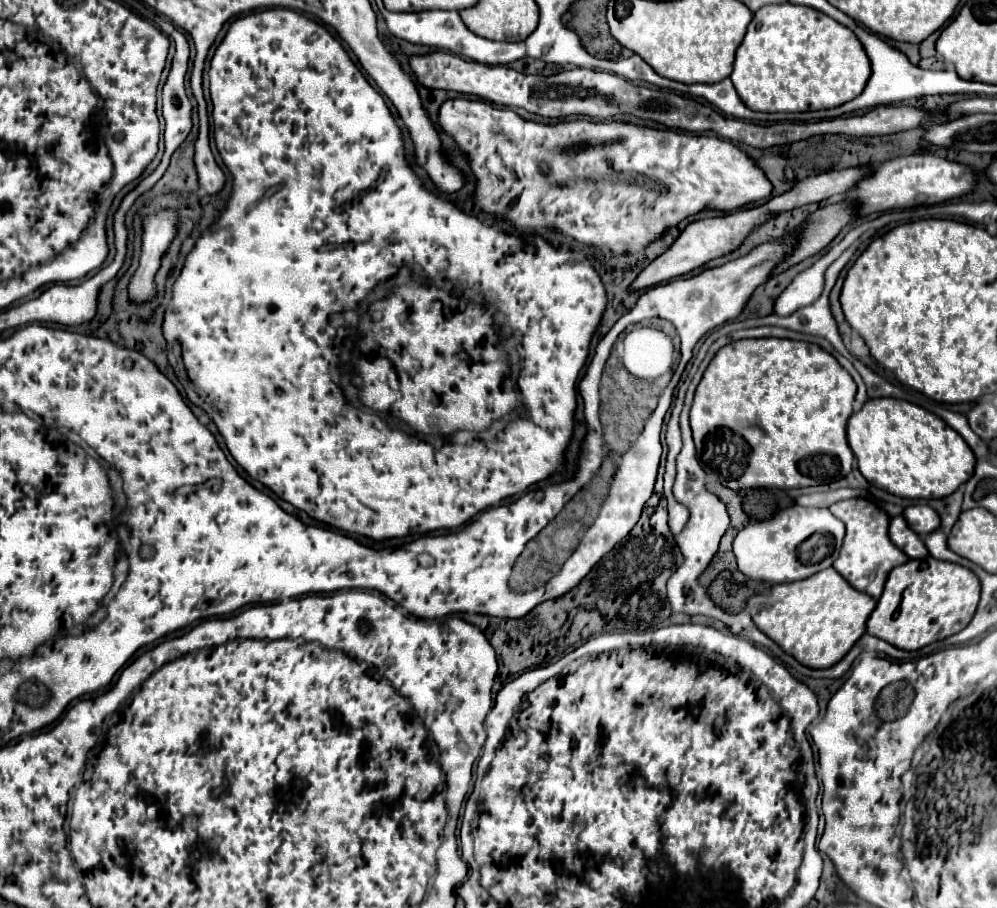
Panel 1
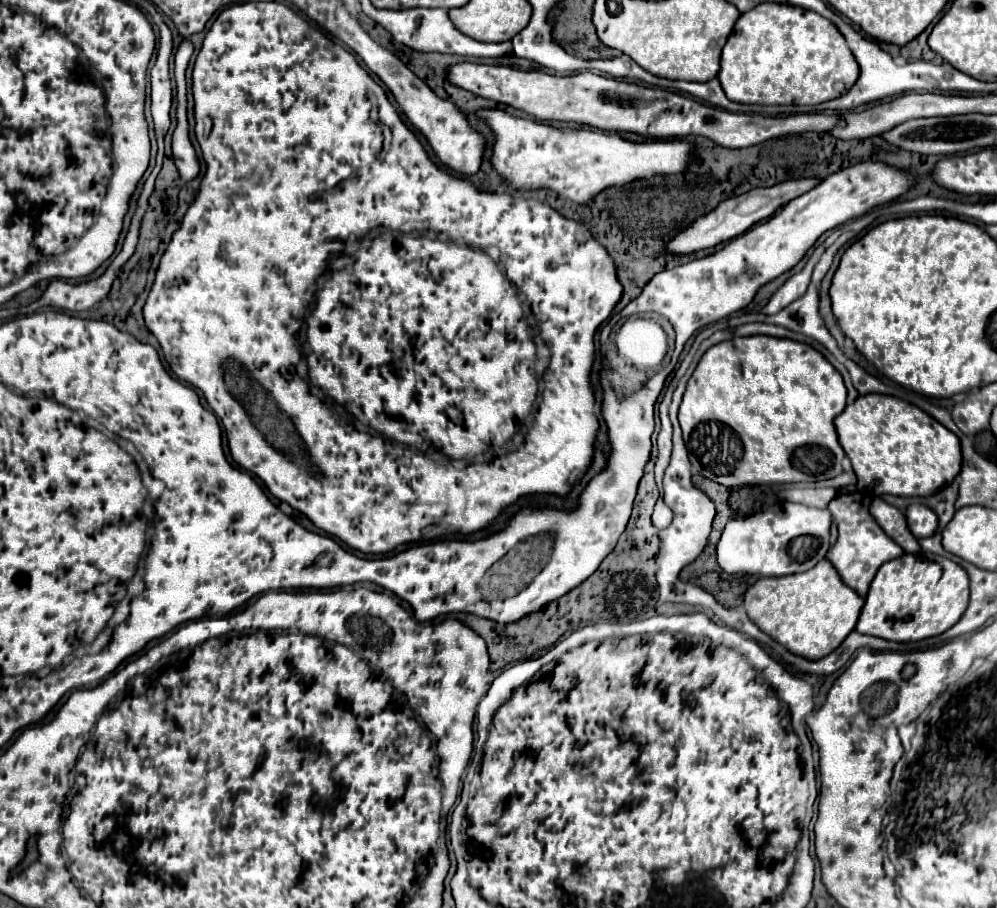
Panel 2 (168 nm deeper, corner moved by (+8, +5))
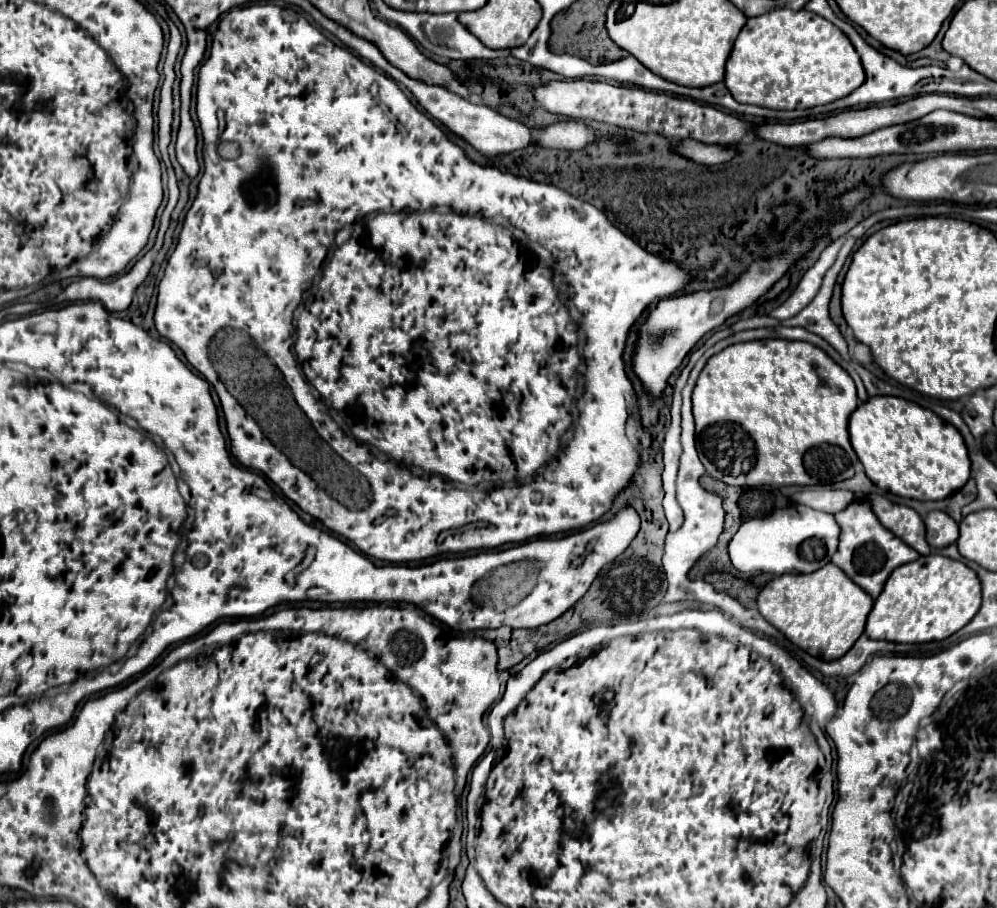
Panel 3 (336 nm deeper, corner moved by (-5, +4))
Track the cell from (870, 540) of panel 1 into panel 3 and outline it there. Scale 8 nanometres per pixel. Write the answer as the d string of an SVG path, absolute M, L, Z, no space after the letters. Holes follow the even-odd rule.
M855 501L849 507L845 507L843 511L835 513L833 517L835 517L837 525L841 527L841 535L839 535L839 549L833 555L831 563L835 563L839 569L843 569L843 573L851 581L855 581L859 587L863 587L873 599L877 599L877 595L881 593L881 589L893 569L921 557L917 551L913 551L909 545L905 545L901 539L897 539L889 529L881 527L879 519L873 515L869 503L865 503L865 501Z

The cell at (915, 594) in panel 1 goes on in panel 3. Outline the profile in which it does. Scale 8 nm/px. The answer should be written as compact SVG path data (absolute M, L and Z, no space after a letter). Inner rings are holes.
M931 553L897 567L867 617L865 635L893 643L929 643L951 637L965 627L981 605L981 583L973 569L961 561Z

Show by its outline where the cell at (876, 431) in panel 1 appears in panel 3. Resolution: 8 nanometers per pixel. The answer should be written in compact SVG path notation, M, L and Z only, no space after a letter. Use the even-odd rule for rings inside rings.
M871 397L849 419L851 445L873 485L899 497L939 501L969 479L969 455L961 433L933 411L901 397Z

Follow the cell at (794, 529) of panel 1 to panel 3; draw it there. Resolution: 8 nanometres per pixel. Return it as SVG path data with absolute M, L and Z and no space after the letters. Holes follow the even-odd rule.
M789 505L765 519L745 521L729 543L733 567L739 571L763 571L773 575L783 573L813 573L831 563L837 551L839 525L833 515L815 511L805 505Z

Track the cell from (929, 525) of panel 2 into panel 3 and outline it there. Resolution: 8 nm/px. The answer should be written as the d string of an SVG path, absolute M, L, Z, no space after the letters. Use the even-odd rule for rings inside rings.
M931 511L925 519L927 527L927 539L933 549L949 547L959 537L959 525L943 511Z

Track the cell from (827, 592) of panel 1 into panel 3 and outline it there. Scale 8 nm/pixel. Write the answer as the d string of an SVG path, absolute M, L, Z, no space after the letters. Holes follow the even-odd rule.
M827 563L813 573L787 573L771 579L757 597L759 613L789 641L809 655L831 661L843 657L861 637L873 599L837 565Z

